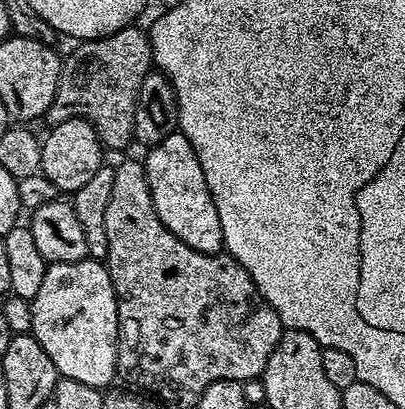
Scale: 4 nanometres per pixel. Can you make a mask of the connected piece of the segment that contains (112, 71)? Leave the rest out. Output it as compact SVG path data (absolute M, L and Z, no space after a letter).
M130 27L109 37L80 42L77 50L61 62L61 78L47 114L50 122L81 117L93 125L102 146L125 149L133 141L133 112L143 79L151 71L153 52L148 32Z

